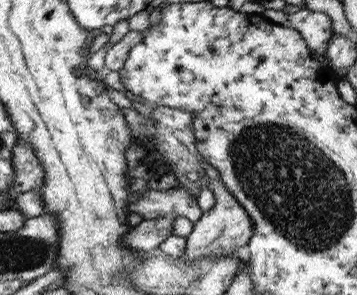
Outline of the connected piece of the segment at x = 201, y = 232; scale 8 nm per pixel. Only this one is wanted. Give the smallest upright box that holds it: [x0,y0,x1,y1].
[183,161,253,261]

